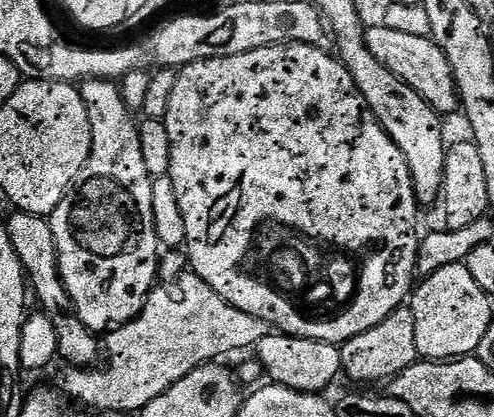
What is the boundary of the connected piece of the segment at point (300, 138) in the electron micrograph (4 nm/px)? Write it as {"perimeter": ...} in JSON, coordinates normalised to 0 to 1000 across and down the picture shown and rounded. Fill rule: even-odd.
{"perimeter":[[[551,108],[492,132],[437,137],[377,156],[354,189],[354,218],[346,218],[346,247],[338,247],[332,293],[346,333],[342,427],[354,439],[362,506],[370,506],[370,535],[379,544],[370,597],[379,609],[381,643],[403,657],[451,719],[468,727],[468,736],[500,746],[500,755],[536,770],[559,796],[585,808],[646,813],[688,832],[719,813],[719,803],[767,784],[775,765],[822,729],[844,655],[848,484],[816,362],[808,362],[804,345],[763,293],[698,158],[672,125],[656,127],[654,120],[640,108]]]}

